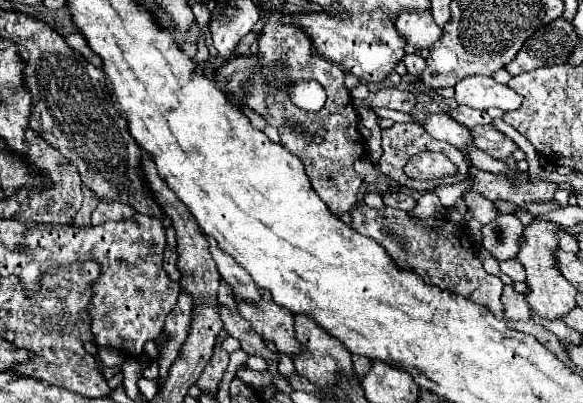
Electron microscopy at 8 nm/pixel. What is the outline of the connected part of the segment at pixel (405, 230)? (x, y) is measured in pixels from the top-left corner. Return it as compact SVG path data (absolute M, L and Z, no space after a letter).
M365 204L355 206L351 216L353 216L351 226L359 234L377 240L387 250L387 254L395 260L397 266L417 272L431 286L463 294L465 298L489 308L493 314L503 312L503 304L501 304L503 282L497 276L489 276L483 270L483 264L475 256L463 226L455 226L445 218L421 220L421 218L407 216L407 212L403 210L395 210L395 208L375 210Z

